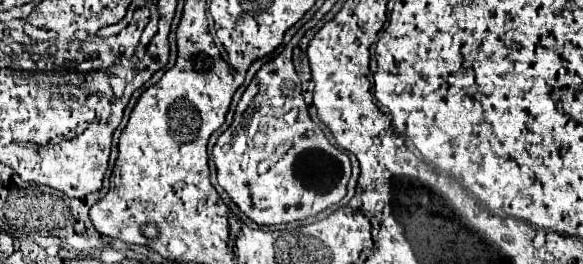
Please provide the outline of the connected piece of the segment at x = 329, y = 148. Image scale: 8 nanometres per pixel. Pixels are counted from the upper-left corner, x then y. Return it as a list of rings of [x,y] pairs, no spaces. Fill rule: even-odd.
[[[298,36],[254,74],[236,106],[230,128],[222,132],[212,150],[218,184],[232,202],[260,226],[316,216],[344,198],[350,178],[348,154],[330,144],[320,126],[308,116],[298,74],[290,58],[296,44]]]

